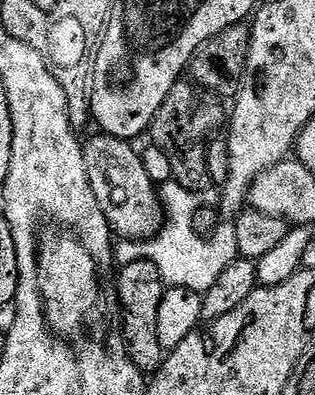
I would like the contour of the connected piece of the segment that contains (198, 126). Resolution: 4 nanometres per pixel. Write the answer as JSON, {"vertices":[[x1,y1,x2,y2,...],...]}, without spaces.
{"vertices":[[181,79,175,84,173,91,169,91,165,103,161,103,155,120,151,122,150,140,158,149,165,151,165,155,169,155,169,163,173,163,173,181,174,184,179,184,180,190,186,191,190,185,213,183,207,166,207,143,213,135,220,132,219,124,222,121,224,124,225,109,223,113,222,103,224,104,216,94,208,93,206,89,192,83,190,80]]}

